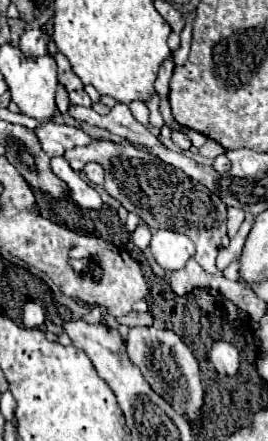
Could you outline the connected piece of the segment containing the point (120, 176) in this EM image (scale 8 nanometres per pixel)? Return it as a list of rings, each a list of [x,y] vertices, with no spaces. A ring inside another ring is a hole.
[[[95,141],[87,147],[75,147],[63,155],[67,163],[77,171],[77,165],[97,161],[105,167],[105,191],[113,195],[127,211],[137,213],[153,229],[171,229],[183,235],[189,235],[197,247],[195,261],[203,267],[205,273],[217,275],[215,257],[225,235],[225,203],[215,197],[219,205],[213,203],[213,193],[207,191],[201,183],[183,175],[183,171],[163,163],[145,149],[133,145],[119,145],[111,141]]]

